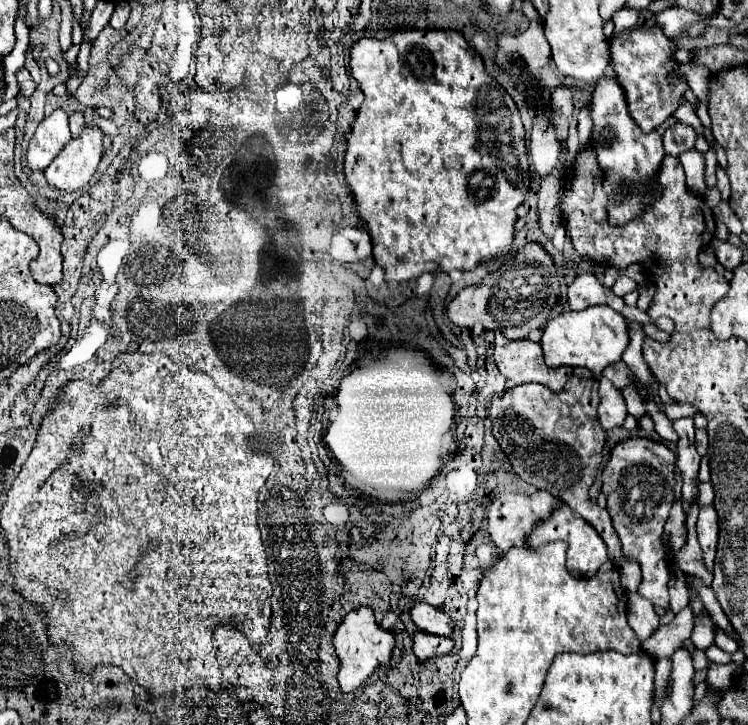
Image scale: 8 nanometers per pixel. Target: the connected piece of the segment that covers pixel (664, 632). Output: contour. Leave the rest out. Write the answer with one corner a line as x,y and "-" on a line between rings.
685,607
675,615
675,619
669,625
659,625
655,633
641,643
641,647
653,659
671,657
673,651
677,651
677,647
681,647
681,643
691,637
691,631
693,613
689,611
689,607

